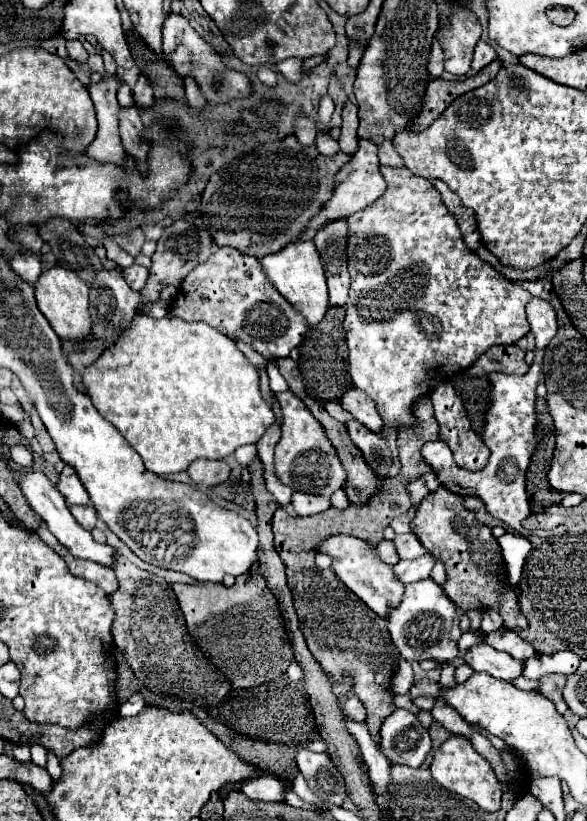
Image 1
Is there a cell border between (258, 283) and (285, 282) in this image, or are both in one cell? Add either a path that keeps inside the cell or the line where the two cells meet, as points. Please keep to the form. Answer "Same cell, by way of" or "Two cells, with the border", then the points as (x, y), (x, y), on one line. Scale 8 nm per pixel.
Two cells, with the border (261, 259), (264, 272), (272, 281), (272, 284), (304, 316), (309, 327)

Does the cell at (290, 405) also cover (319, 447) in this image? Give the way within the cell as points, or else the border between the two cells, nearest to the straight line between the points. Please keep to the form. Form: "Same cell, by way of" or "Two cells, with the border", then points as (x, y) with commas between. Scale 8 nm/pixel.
Same cell, by way of (309, 444)

